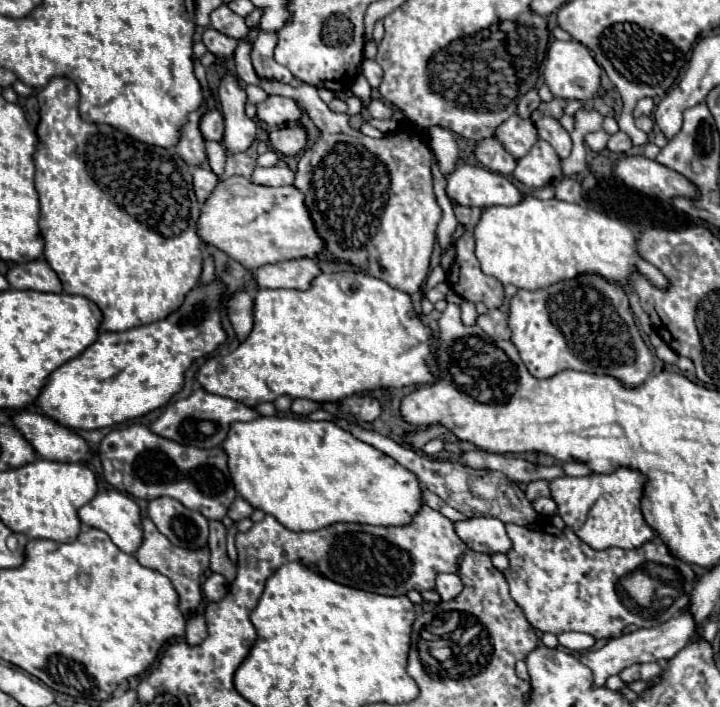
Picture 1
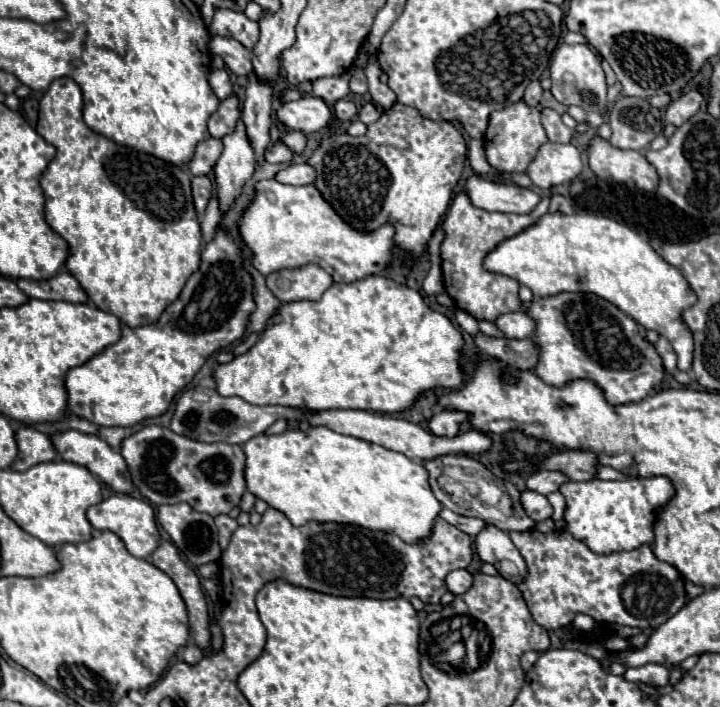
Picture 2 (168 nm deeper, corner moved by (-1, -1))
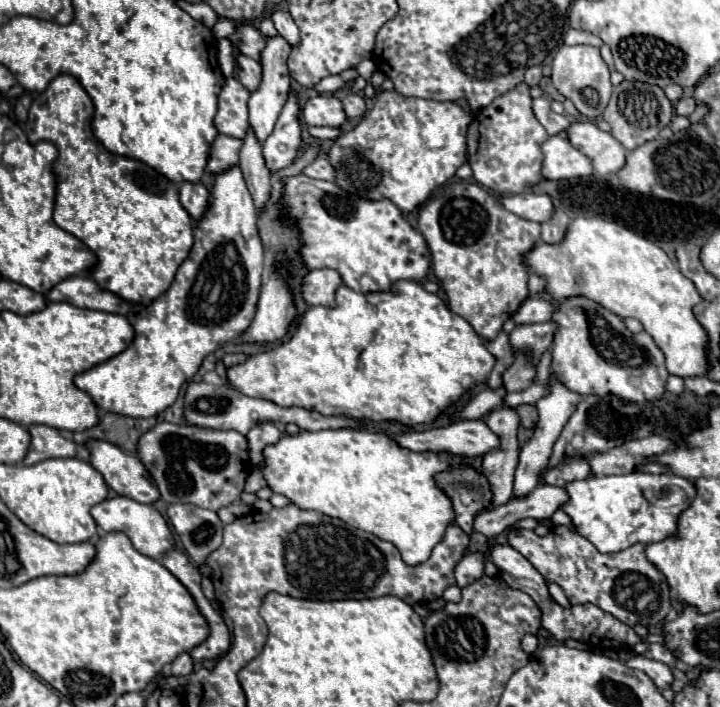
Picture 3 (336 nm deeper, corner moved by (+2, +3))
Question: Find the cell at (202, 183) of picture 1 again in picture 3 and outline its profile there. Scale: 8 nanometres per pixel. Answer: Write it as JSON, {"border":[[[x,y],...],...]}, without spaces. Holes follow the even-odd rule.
{"border":[[[183,182],[179,186],[179,200],[193,220],[199,220],[207,210],[209,192],[201,182]]]}

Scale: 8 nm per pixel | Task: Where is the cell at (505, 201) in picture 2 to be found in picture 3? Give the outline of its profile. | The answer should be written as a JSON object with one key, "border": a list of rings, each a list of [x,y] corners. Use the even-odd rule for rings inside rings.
{"border":[[[521,192],[521,194],[513,194],[513,196],[501,196],[497,200],[509,212],[513,212],[513,214],[525,218],[525,220],[533,220],[533,222],[549,220],[551,210],[554,208],[553,202],[547,194],[535,194],[535,192]]]}

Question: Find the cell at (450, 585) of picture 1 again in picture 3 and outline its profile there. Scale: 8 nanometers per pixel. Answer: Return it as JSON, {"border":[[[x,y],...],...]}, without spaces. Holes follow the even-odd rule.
{"border":[[[467,554],[461,558],[461,562],[455,566],[455,584],[459,588],[475,582],[483,576],[483,554]]]}

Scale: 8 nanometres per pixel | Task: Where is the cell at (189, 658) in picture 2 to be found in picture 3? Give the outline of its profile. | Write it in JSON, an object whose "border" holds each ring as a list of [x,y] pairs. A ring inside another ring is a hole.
{"border":[[[183,652],[179,654],[175,660],[173,660],[173,666],[171,666],[171,674],[173,676],[189,676],[193,672],[193,658]]]}

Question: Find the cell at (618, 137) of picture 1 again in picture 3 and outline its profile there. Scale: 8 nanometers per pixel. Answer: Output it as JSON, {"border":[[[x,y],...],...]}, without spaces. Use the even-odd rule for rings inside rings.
{"border":[[[623,80],[619,86],[613,88],[613,96],[603,112],[603,118],[611,124],[611,134],[627,150],[635,150],[637,146],[657,138],[659,130],[671,122],[671,112],[673,112],[673,104],[667,100],[667,96],[659,86]]]}

